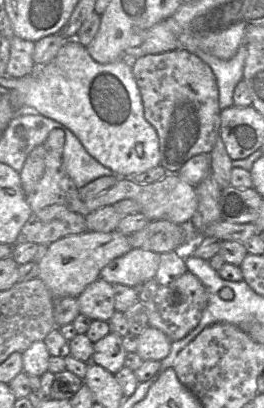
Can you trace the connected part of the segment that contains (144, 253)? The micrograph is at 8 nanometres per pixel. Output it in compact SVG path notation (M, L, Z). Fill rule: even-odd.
M131 249L106 265L100 278L110 284L122 284L139 288L146 281L155 278L159 268L160 254L143 249Z

